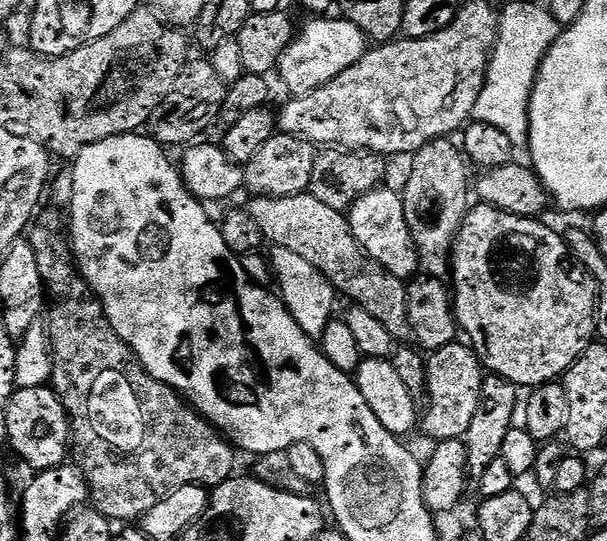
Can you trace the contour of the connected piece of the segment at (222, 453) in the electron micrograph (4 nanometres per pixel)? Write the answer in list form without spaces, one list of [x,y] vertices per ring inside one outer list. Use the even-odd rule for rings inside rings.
[[[43,211],[35,216],[26,242],[34,249],[34,257],[38,257],[38,273],[42,273],[42,281],[50,296],[50,386],[72,421],[76,442],[74,455],[80,458],[78,466],[88,480],[90,499],[95,510],[110,521],[139,521],[146,513],[150,513],[150,509],[154,509],[154,505],[158,505],[158,501],[170,497],[170,493],[174,493],[174,489],[182,489],[182,485],[215,485],[233,478],[232,466],[236,463],[232,456],[233,444],[177,392],[146,373],[132,348],[122,341],[122,337],[118,337],[118,333],[114,333],[110,321],[104,316],[103,305],[80,275],[66,234],[65,216],[63,219],[56,211]]]

